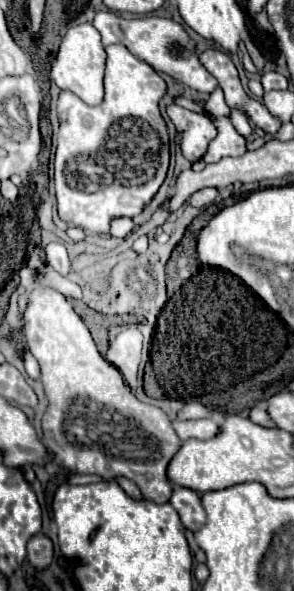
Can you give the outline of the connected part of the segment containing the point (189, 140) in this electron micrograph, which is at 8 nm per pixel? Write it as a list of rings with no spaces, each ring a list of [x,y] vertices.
[[[178,104],[166,106],[166,114],[174,122],[178,134],[180,134],[180,152],[186,160],[196,162],[206,154],[208,144],[218,134],[218,128],[214,122],[200,112],[186,110]]]

